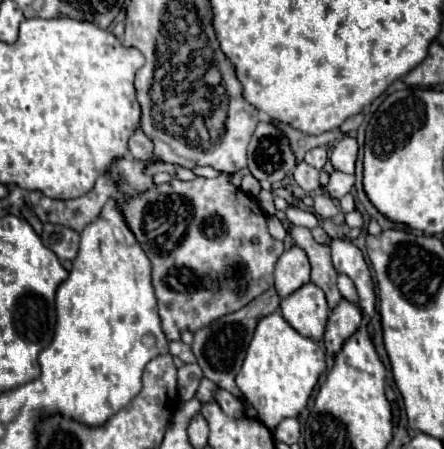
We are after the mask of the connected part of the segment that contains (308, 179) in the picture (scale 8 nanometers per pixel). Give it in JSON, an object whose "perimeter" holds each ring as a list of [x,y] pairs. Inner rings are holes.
{"perimeter":[[[300,162],[300,164],[296,166],[296,170],[294,170],[294,180],[296,180],[296,184],[298,184],[302,190],[306,190],[306,192],[314,192],[314,190],[320,188],[320,184],[318,184],[318,170],[312,168],[312,166],[308,166],[306,162]]]}

